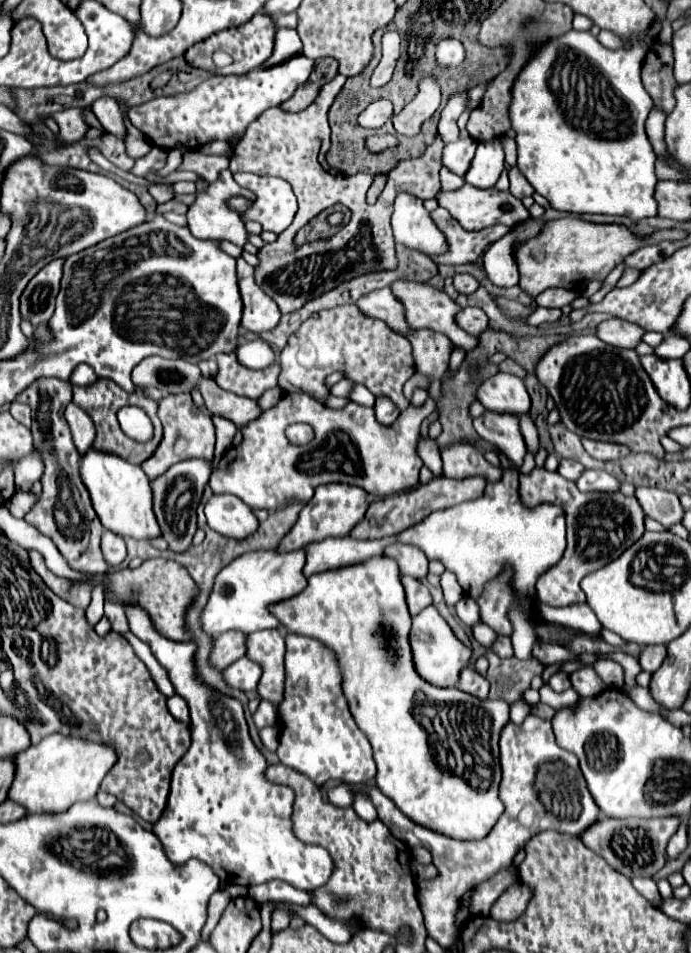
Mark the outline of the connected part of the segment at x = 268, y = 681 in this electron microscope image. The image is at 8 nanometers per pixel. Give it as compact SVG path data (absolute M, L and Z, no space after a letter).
M257 631L249 635L247 657L257 661L263 667L263 677L259 681L259 695L273 703L279 703L281 689L285 681L283 659L285 659L285 641L279 631Z

